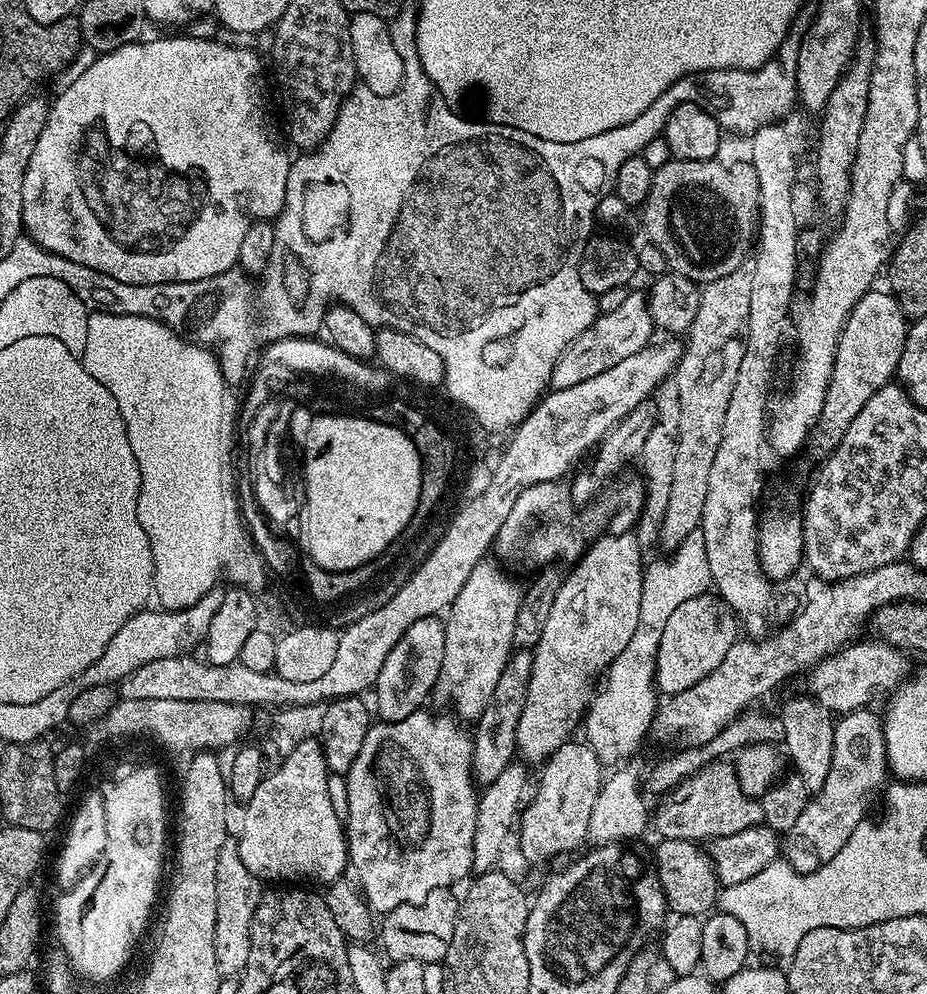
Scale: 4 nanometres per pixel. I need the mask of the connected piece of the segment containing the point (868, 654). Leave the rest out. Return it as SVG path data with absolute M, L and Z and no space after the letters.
M881 640L873 641L854 642L843 652L813 665L811 695L830 713L843 714L867 707L874 696L884 691L895 691L909 677L907 655L895 645Z

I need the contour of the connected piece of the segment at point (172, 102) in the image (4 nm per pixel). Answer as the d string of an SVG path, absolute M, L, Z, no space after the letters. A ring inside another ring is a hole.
M190 34L164 36L161 40L148 39L97 55L90 70L73 75L72 85L56 101L51 101L48 121L34 146L22 185L23 231L46 250L62 258L70 258L70 262L90 266L90 270L110 274L110 278L118 278L118 282L181 284L213 278L237 267L242 238L253 220L271 221L280 215L284 208L286 178L290 174L292 160L284 149L285 141L282 136L280 141L272 125L272 116L264 101L264 88L260 85L260 60L250 49L219 44L215 38L199 40Z

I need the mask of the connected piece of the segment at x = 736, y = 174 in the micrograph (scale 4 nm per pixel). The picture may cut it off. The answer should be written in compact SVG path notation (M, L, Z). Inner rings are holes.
M673 158L653 171L643 212L647 239L666 254L669 269L701 285L709 284L741 268L753 251L760 219L758 174L747 159Z

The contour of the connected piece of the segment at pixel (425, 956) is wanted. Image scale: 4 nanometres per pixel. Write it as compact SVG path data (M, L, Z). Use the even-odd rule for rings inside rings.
M452 888L430 890L420 904L403 904L394 910L383 913L384 925L379 925L378 940L384 943L392 960L414 958L426 966L443 961L444 955L450 950L450 938L454 938L454 922L458 918L460 900Z

